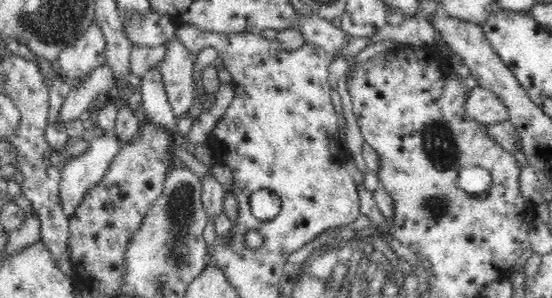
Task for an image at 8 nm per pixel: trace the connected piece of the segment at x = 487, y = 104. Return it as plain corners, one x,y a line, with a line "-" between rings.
480,86
469,90
464,102
465,116
478,124
493,124
509,120
507,108
491,90

